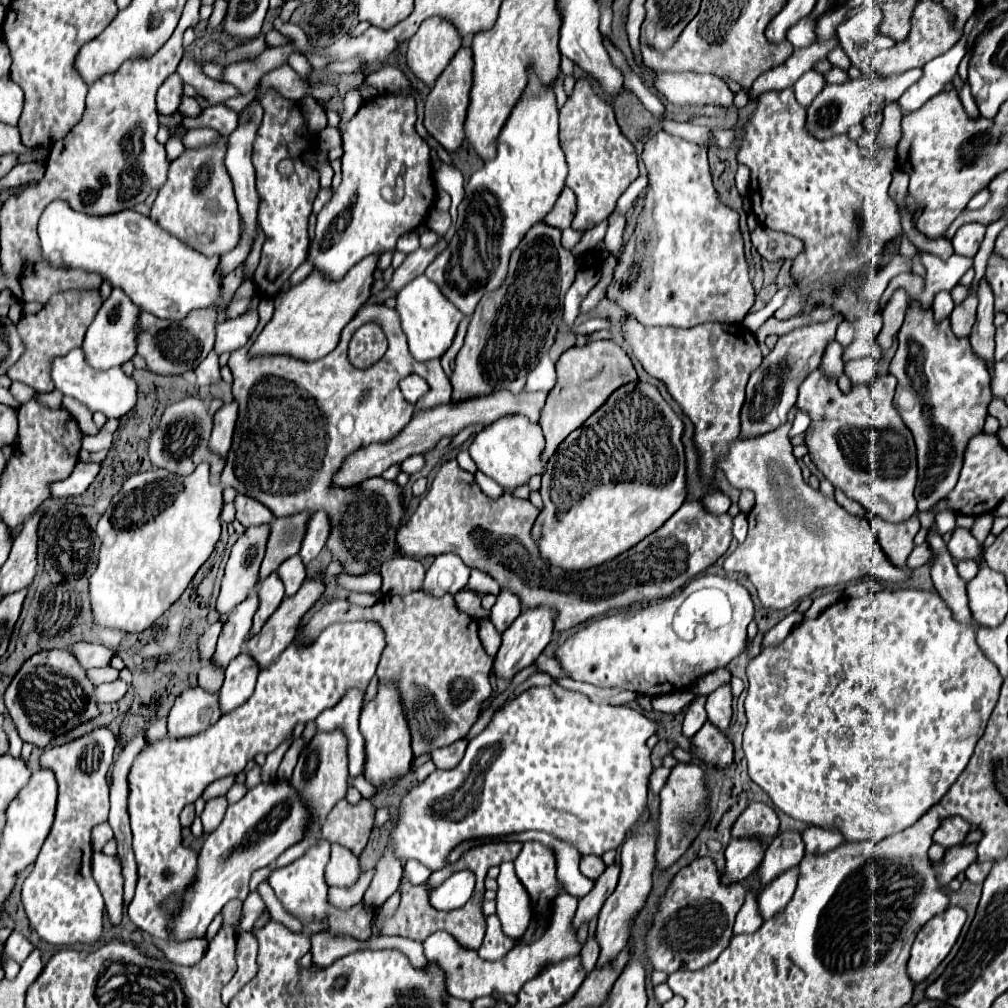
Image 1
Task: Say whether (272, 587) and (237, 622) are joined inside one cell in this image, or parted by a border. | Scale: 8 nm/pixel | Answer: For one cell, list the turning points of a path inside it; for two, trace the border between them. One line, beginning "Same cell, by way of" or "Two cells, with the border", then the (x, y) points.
Two cells, with the border (247, 640), (248, 633), (252, 628), (255, 612), (258, 610), (259, 607), (259, 595), (256, 589)

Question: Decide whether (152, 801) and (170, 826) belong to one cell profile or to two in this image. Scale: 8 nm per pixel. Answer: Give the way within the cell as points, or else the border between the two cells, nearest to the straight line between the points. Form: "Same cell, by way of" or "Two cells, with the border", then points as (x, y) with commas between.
Same cell, by way of (160, 812)

